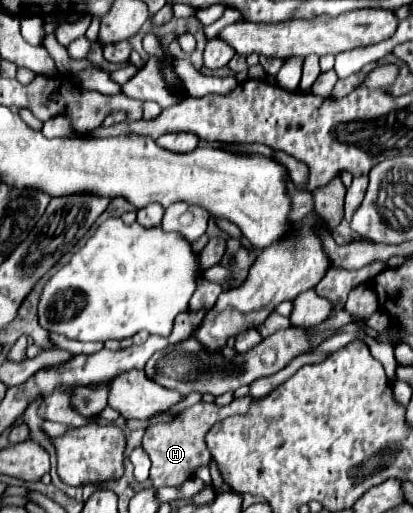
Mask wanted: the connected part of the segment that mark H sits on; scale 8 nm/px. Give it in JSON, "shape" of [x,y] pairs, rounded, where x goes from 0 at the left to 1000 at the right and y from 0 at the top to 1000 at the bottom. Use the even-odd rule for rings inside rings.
{"shape":[[[584,774],[559,782],[545,793],[525,793],[521,786],[477,786],[458,797],[448,797],[424,821],[414,825],[390,825],[375,832],[361,832],[351,852],[346,852],[346,875],[366,891],[366,918],[361,934],[370,949],[404,949],[404,945],[438,945],[453,930],[467,926],[467,918],[487,906],[511,903],[511,883],[496,871],[496,844],[545,813],[574,809],[574,805],[598,805],[608,778]]]}

